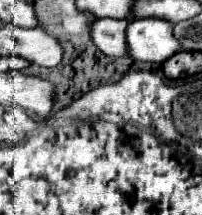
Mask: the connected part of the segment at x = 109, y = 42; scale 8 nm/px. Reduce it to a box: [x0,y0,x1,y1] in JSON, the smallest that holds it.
[90,19,126,57]

